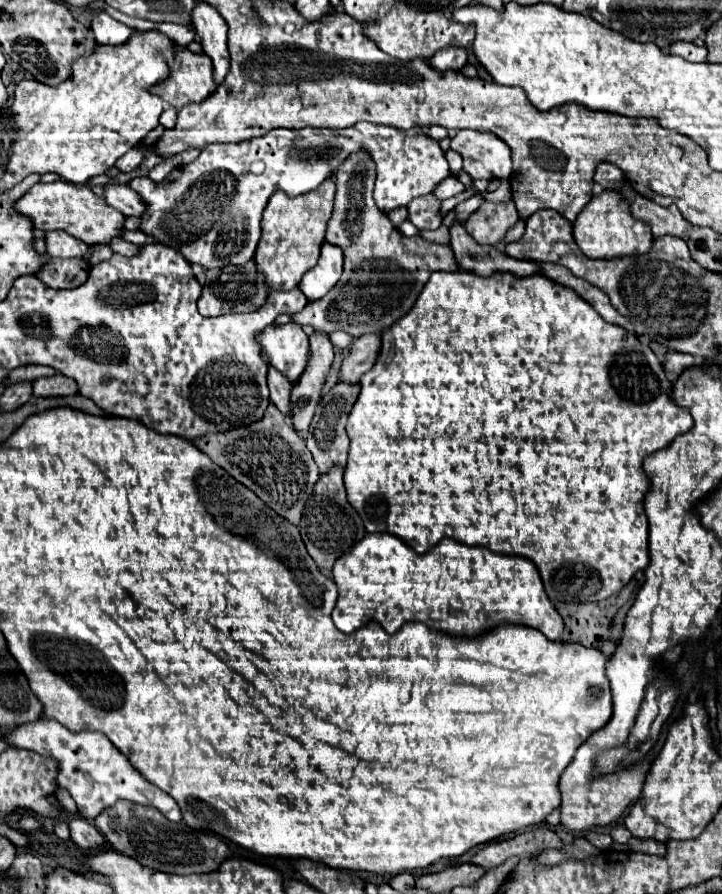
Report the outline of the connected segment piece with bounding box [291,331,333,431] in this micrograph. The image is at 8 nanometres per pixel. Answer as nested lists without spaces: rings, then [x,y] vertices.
[[[315,331],[309,337],[307,367],[291,389],[291,421],[295,431],[307,431],[315,407],[319,405],[321,389],[325,377],[329,375],[331,363],[333,363],[333,345],[329,343],[325,333]]]

